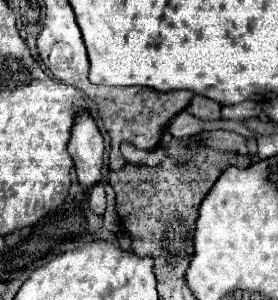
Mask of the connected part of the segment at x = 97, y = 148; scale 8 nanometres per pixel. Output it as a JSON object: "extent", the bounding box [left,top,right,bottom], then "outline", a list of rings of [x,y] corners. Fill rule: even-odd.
{"extent":[69,114,105,188],"outline":[[[79,114],[69,140],[69,154],[75,162],[79,184],[83,188],[91,188],[101,180],[103,150],[105,144],[97,124],[91,116]]]}

